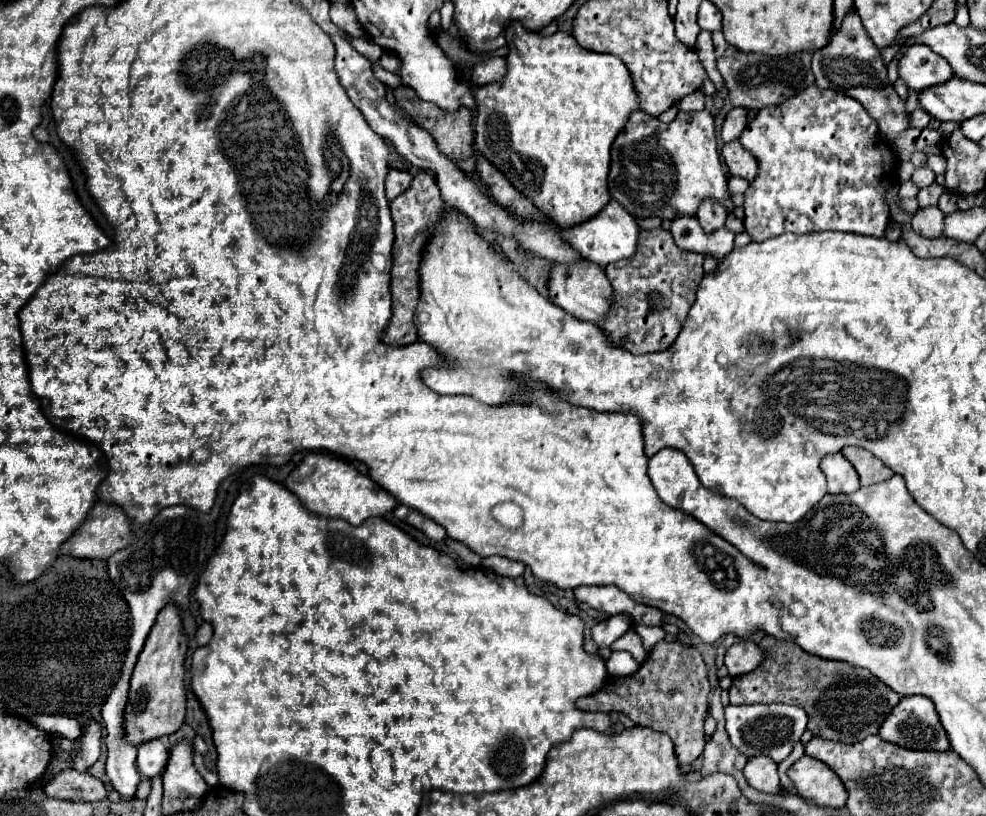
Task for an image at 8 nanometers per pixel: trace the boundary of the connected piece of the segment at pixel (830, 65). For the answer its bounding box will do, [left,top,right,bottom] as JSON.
[813,10,909,142]

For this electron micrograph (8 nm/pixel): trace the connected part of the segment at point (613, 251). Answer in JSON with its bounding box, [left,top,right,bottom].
[553,200,639,266]

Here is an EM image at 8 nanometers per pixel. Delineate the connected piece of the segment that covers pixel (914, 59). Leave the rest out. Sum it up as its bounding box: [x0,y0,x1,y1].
[899,44,953,92]

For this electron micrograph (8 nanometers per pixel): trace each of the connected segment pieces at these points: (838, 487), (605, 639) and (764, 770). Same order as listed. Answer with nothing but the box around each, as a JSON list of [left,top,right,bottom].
[[821,452,859,494],[591,614,631,646],[743,756,779,794]]

